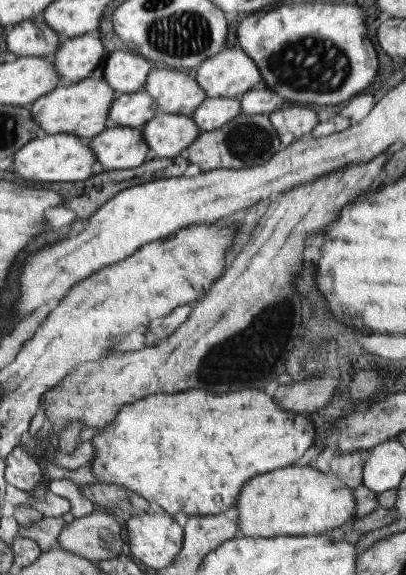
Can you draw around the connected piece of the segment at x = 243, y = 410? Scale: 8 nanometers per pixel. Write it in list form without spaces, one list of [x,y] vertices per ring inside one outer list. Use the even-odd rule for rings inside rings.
[[[187,389],[178,393],[146,396],[122,406],[113,423],[93,437],[96,453],[92,458],[96,482],[118,484],[133,490],[149,502],[157,502],[168,514],[216,515],[236,506],[243,485],[254,476],[293,465],[313,446],[315,428],[303,414],[281,410],[273,396],[261,390],[237,394]]]

